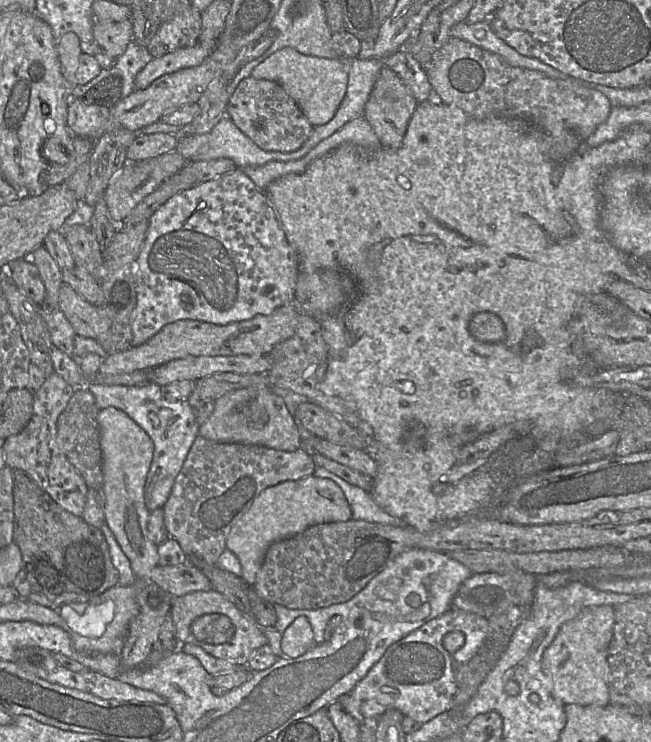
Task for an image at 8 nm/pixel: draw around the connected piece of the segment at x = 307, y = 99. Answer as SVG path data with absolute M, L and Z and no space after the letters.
M293 48L274 52L257 65L250 76L279 84L313 126L332 119L343 101L348 85L347 67L342 61L304 55Z

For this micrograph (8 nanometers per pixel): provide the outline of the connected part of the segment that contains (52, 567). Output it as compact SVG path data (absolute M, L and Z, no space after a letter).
M19 469L13 470L13 501L13 543L21 551L23 570L32 592L46 595L78 593L95 597L118 585L119 573L112 563L108 543L100 528L64 510L26 472Z

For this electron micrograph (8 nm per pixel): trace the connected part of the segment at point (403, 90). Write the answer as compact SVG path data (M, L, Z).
M384 66L373 86L362 117L365 118L378 136L381 146L396 150L401 147L407 131L408 123L418 105L410 89L404 84L399 75Z

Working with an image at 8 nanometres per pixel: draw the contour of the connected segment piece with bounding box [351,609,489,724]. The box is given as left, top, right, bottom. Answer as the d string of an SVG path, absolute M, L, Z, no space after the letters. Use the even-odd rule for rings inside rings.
M450 609L393 643L351 691L362 716L369 719L378 719L386 711L397 709L404 716L411 717L424 724L435 716L453 709L457 691L456 665L467 663L476 654L488 631L489 622L485 617L460 609ZM453 631L462 632L465 635L465 643L454 654L450 654L443 645L443 638Z

